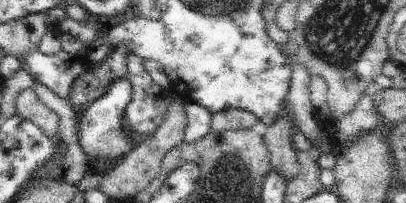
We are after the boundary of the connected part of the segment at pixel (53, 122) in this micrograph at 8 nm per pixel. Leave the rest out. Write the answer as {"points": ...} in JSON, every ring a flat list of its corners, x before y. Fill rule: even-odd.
{"points":[[34,88,20,92,16,101,16,115,40,127,48,138,57,138,60,117,47,105,41,103,35,93]]}

